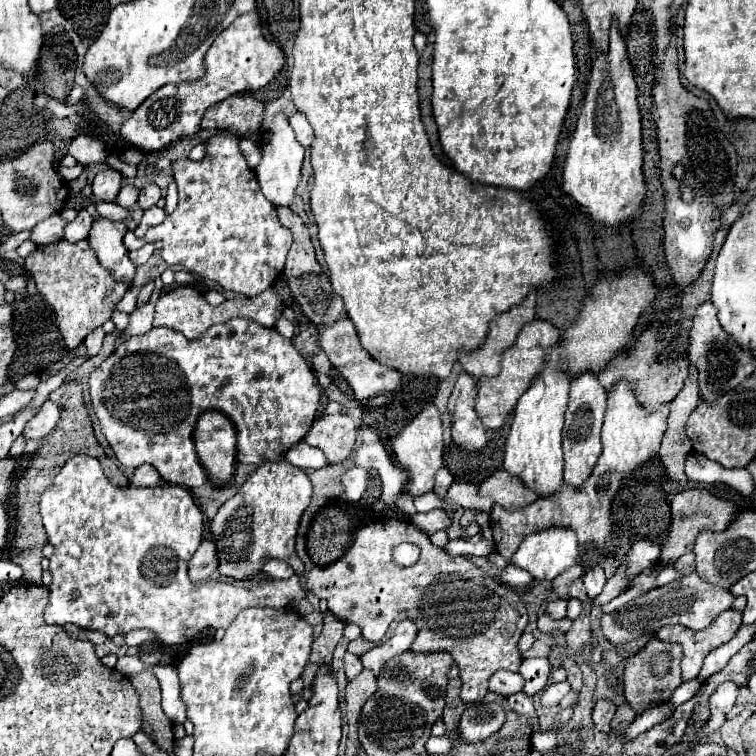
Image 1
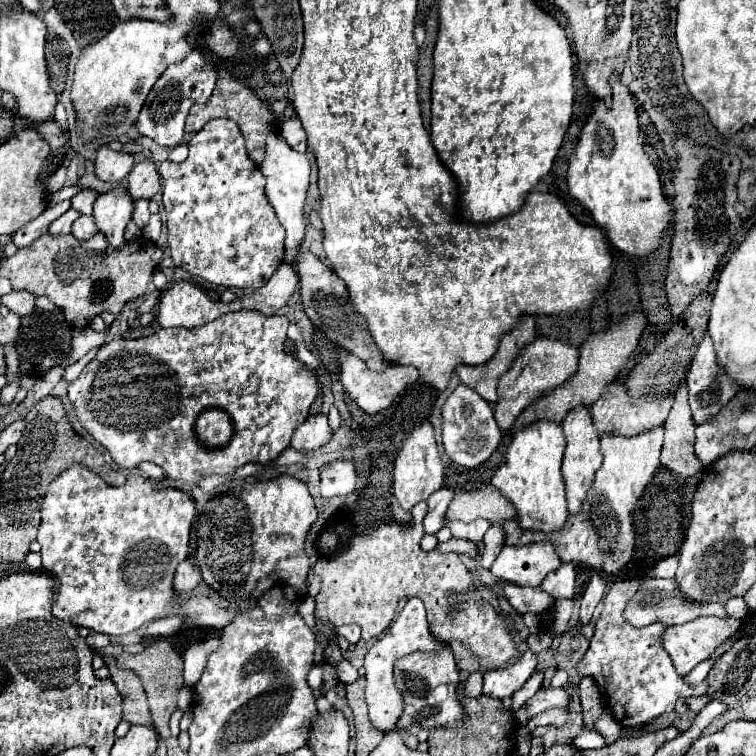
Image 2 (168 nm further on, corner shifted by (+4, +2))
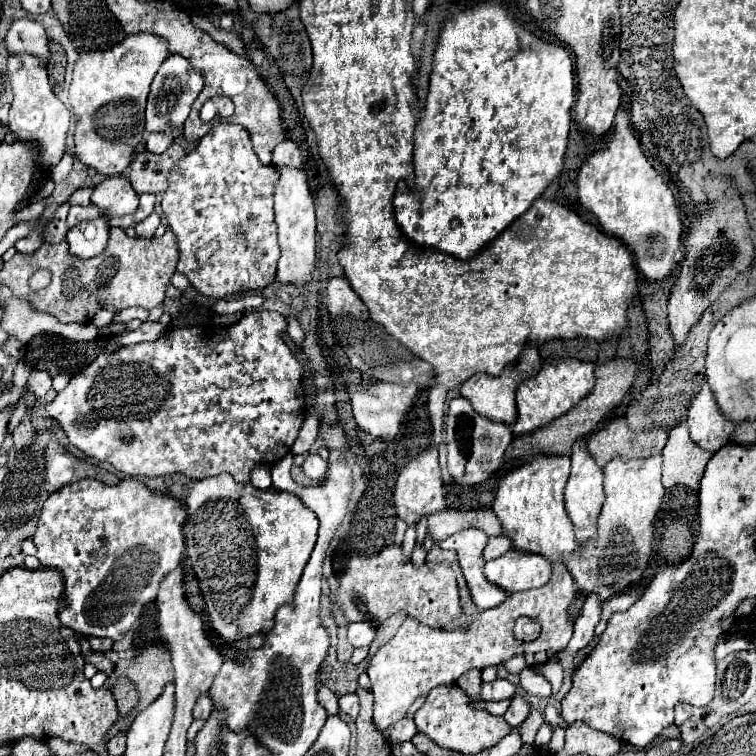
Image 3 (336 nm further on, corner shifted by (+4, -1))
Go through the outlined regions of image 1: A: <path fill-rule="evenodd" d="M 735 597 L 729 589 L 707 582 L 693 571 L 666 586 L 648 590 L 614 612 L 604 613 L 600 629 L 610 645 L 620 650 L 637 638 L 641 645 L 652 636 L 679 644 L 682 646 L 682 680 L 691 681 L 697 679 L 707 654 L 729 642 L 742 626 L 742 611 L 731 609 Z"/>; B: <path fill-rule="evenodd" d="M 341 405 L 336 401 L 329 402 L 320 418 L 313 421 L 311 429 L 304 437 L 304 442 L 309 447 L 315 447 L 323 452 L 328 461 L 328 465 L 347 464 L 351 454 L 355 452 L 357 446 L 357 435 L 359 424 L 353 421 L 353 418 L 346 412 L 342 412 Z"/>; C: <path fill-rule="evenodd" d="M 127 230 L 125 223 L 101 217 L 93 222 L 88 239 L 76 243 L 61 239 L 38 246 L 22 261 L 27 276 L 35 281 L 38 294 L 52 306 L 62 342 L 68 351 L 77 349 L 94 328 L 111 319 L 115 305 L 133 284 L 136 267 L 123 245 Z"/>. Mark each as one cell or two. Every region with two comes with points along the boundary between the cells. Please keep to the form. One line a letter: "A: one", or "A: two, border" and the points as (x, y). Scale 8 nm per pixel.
A: two, border (730, 609), (722, 612), (703, 628), (695, 630), (678, 623), (667, 624), (656, 635)
B: one
C: two, border (88, 239), (89, 247), (96, 256), (97, 261), (115, 280), (122, 281), (129, 286)

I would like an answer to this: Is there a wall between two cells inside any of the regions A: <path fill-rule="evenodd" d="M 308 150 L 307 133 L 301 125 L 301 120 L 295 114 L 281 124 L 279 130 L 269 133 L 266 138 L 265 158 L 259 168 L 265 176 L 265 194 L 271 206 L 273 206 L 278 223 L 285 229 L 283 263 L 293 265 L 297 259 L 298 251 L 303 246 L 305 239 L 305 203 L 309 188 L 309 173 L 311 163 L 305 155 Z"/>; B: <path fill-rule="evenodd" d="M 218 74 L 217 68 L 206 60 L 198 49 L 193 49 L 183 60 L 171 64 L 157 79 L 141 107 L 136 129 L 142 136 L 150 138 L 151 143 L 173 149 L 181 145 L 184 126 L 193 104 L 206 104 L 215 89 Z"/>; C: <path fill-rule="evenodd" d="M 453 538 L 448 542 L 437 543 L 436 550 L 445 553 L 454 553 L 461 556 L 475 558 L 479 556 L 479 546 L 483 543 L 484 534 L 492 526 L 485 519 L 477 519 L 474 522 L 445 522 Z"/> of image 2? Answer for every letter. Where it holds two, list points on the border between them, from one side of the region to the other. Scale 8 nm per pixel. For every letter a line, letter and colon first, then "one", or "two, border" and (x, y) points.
A: two, border (279, 130), (279, 134), (290, 147), (304, 153)
B: one
C: two, border (453, 538), (464, 538), (469, 541), (473, 545), (475, 556)

